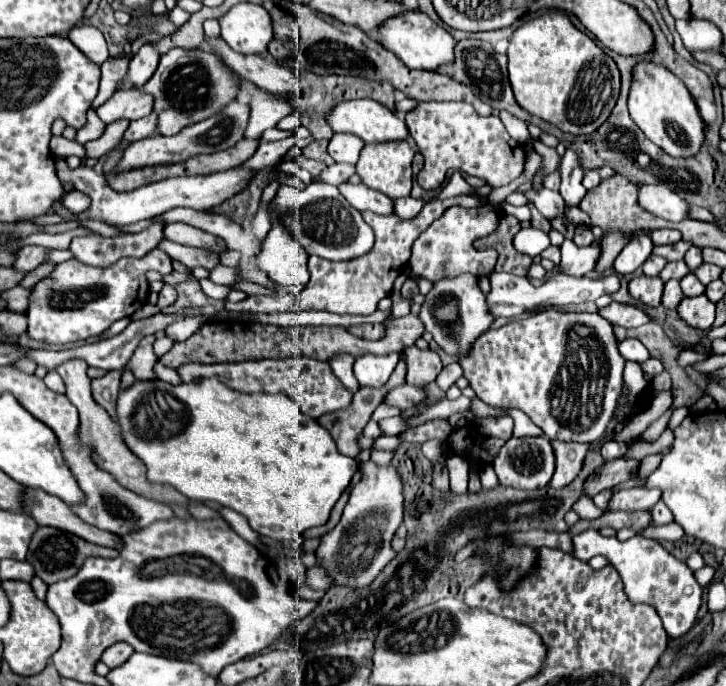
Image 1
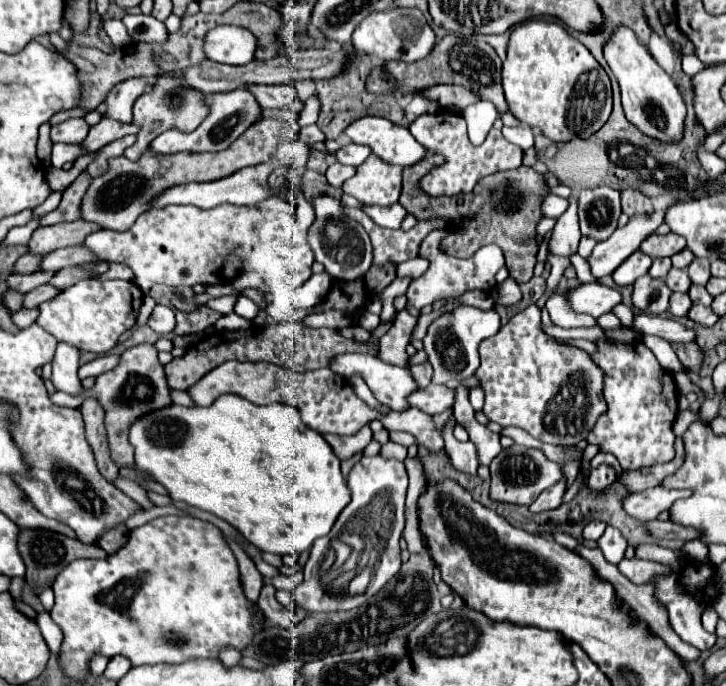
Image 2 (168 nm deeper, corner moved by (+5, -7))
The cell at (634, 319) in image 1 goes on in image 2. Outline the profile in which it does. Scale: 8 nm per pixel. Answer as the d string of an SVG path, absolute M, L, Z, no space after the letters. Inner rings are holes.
M639 313L635 315L635 329L643 333L653 333L659 335L671 343L691 343L695 341L695 331L687 329L673 317L659 317L659 315L649 315L649 313Z

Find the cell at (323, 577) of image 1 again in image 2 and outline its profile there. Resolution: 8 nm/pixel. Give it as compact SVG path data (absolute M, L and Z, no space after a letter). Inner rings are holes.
M295 571L293 575L277 575L273 579L269 579L269 583L275 587L275 589L287 589L287 591L293 591L297 585L299 585L299 571Z

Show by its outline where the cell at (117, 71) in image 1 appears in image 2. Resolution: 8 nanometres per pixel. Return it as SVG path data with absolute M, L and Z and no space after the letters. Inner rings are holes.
M67 119L59 125L51 127L51 141L53 143L81 143L81 139L87 137L87 123L79 119Z

